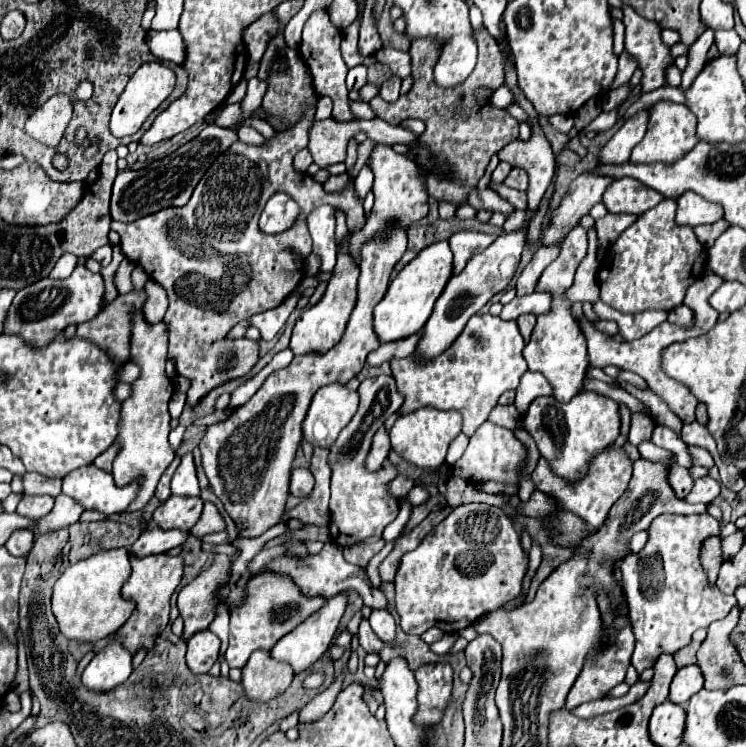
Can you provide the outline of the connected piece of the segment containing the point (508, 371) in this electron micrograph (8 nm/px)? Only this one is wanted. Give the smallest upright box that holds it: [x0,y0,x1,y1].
[391,314,527,436]

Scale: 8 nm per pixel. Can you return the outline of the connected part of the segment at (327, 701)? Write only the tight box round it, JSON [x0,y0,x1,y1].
[299,672,346,723]

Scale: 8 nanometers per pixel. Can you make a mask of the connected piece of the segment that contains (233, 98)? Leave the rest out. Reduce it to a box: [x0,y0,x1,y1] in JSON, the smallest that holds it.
[222,79,247,106]

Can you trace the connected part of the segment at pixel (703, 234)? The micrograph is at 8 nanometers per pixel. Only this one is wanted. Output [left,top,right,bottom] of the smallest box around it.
[694,219,730,246]

